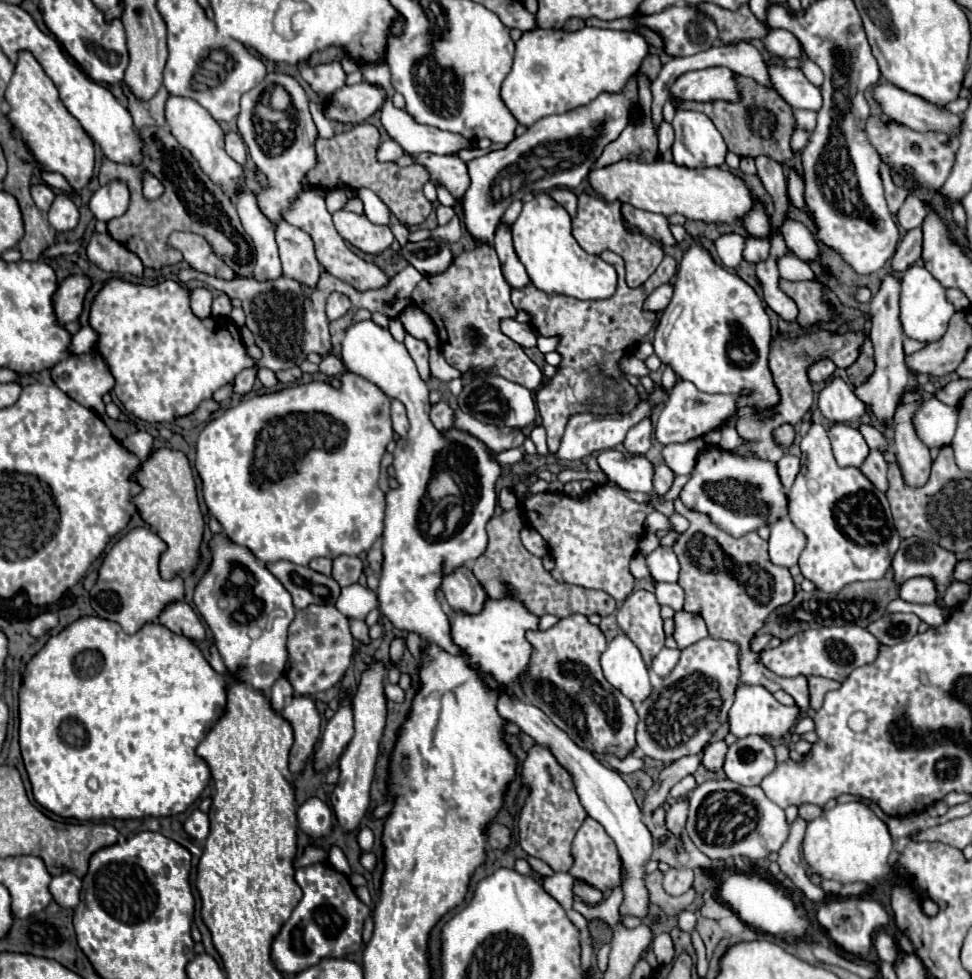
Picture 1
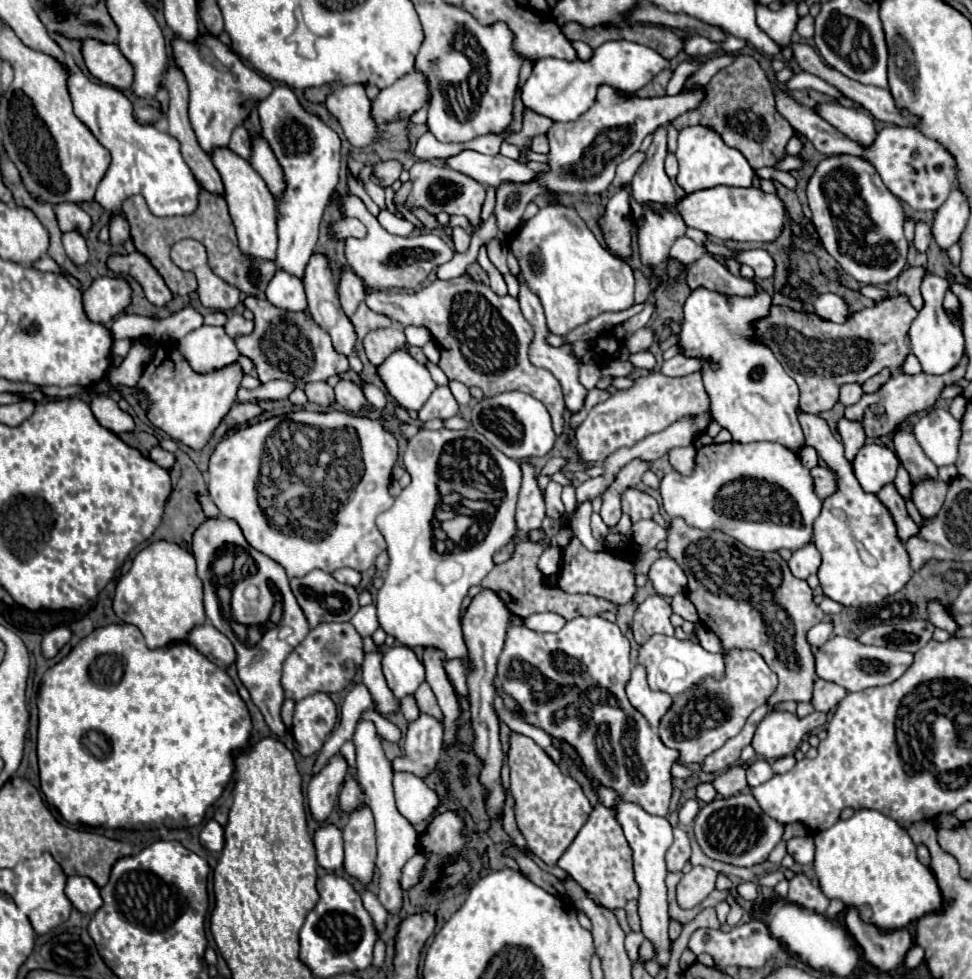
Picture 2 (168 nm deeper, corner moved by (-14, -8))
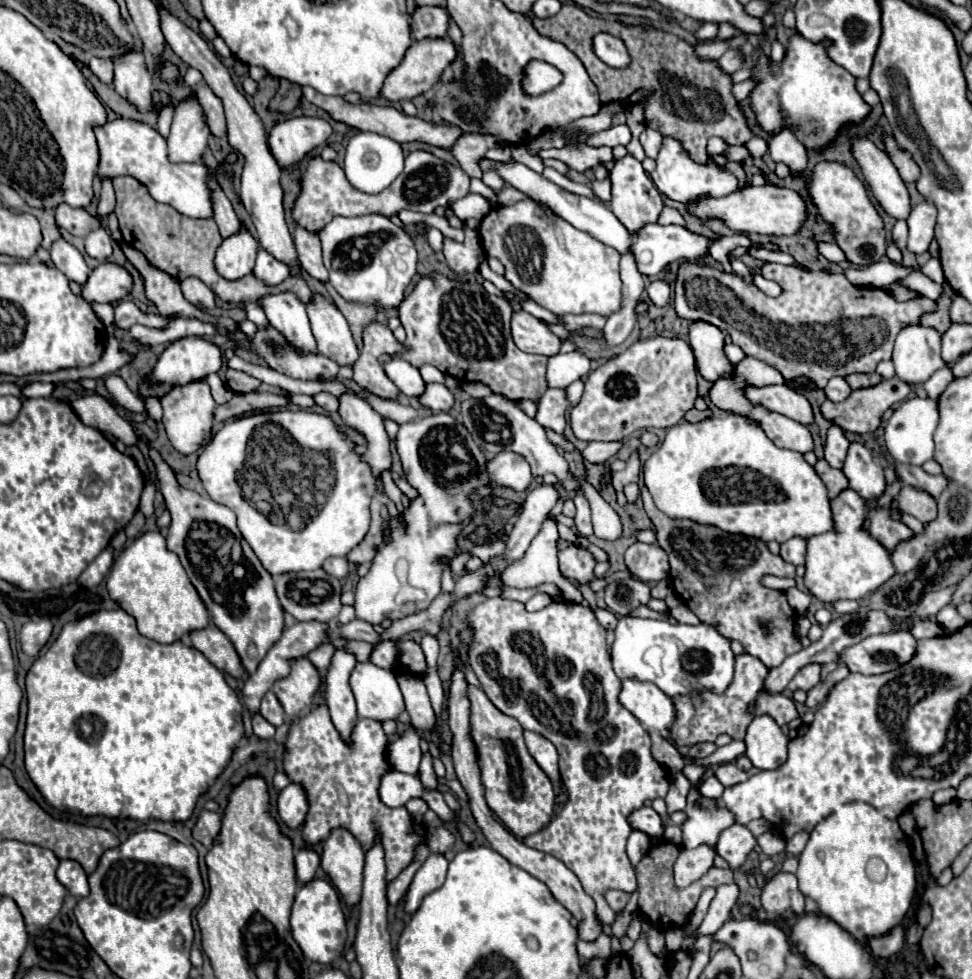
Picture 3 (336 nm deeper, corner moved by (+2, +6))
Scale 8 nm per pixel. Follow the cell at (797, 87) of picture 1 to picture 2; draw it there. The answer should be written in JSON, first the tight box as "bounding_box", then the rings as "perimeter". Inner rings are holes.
{"bounding_box":[816,102,876,146],"perimeter":[[[820,102],[816,104],[816,112],[836,130],[856,142],[862,142],[864,146],[868,146],[868,142],[872,142],[872,138],[876,136],[872,118],[854,108],[844,108],[838,102]]]}

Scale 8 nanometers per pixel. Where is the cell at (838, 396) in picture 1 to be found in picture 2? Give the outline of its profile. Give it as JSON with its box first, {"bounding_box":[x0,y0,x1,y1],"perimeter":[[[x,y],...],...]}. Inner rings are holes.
{"bounding_box":[838,416,866,462],"perimeter":[[[842,416],[838,420],[838,432],[840,432],[842,442],[844,442],[846,458],[852,462],[852,458],[856,456],[856,450],[860,450],[860,446],[864,446],[864,440],[866,440],[864,426],[858,420],[848,420]]]}

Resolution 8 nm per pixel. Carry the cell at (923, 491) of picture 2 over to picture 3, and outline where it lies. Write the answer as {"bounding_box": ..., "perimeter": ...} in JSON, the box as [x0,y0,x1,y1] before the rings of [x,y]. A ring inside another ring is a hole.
{"bounding_box":[898,486,938,524],"perimeter":[[[904,486],[900,490],[898,504],[900,504],[902,512],[918,518],[922,524],[928,524],[928,522],[936,520],[936,516],[938,516],[936,500],[932,500],[932,496],[928,496],[926,492],[920,492],[912,486]]]}

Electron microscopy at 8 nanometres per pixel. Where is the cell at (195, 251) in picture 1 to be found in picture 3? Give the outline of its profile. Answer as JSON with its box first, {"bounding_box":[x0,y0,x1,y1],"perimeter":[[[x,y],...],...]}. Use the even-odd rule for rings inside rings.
{"bounding_box":[180,278,216,310],"perimeter":[[[188,278],[188,280],[180,282],[180,290],[182,290],[184,298],[194,306],[202,306],[206,310],[212,310],[216,304],[216,296],[212,296],[212,290],[202,280]]]}

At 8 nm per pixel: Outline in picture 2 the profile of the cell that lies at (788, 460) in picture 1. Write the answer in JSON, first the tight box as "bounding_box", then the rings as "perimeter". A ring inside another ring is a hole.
{"bounding_box":[810,466,836,498],"perimeter":[[[816,466],[810,470],[810,476],[814,480],[814,492],[818,498],[826,498],[828,494],[832,494],[832,490],[836,490],[836,480],[832,478],[832,472],[824,466]]]}

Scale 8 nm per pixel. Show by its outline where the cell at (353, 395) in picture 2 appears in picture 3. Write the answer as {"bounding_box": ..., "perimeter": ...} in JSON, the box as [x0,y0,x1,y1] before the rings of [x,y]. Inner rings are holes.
{"bounding_box":[340,394,392,492],"perimeter":[[[342,394],[340,398],[340,418],[346,426],[360,432],[368,446],[366,452],[360,456],[364,464],[372,470],[376,490],[384,492],[382,472],[392,470],[392,452],[390,452],[390,440],[384,430],[384,420],[378,416],[372,406],[354,394]]]}

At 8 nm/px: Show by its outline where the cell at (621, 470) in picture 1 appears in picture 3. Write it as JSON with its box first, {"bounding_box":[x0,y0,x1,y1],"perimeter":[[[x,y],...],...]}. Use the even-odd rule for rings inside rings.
{"bounding_box":[644,416,834,542],"perimeter":[[[712,416],[702,422],[686,422],[672,426],[664,442],[644,462],[644,482],[654,504],[670,518],[688,518],[698,524],[716,526],[724,532],[754,536],[758,540],[786,542],[794,536],[810,538],[834,530],[830,498],[824,482],[800,452],[778,448],[760,428],[758,422],[740,416]]]}

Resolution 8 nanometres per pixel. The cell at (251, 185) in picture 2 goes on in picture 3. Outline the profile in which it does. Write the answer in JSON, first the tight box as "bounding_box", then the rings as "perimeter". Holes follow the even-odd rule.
{"bounding_box":[216,230,256,280],"perimeter":[[[244,230],[224,240],[216,252],[216,270],[226,280],[242,280],[254,268],[256,240]]]}

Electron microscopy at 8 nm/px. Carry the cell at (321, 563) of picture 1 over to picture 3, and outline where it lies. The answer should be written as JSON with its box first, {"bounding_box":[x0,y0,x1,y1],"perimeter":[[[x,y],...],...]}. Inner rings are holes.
{"bounding_box":[322,558,348,580],"perimeter":[[[328,558],[322,566],[330,576],[342,580],[348,574],[348,560],[346,558]]]}

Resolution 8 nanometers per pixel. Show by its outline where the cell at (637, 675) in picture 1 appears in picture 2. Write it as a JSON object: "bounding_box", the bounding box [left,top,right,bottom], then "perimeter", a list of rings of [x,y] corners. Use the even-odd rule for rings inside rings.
{"bounding_box":[626,664,672,726],"perimeter":[[[634,664],[630,678],[628,678],[628,684],[626,684],[626,694],[628,694],[628,700],[632,702],[632,706],[652,726],[658,726],[658,722],[664,716],[664,712],[668,710],[668,706],[672,706],[670,694],[664,694],[660,690],[652,690],[648,686],[646,668],[642,664]]]}

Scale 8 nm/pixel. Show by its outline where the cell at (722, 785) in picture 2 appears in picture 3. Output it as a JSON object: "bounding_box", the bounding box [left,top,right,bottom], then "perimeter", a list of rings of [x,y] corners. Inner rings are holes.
{"bounding_box":[714,762,748,786],"perimeter":[[[732,762],[730,764],[720,764],[714,774],[722,782],[722,786],[734,786],[734,784],[744,782],[748,778],[748,774],[742,772],[742,770],[738,770]]]}

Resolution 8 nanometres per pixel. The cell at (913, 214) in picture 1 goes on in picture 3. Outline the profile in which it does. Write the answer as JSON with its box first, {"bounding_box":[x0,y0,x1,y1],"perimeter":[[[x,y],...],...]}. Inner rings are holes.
{"bounding_box":[892,220,908,250],"perimeter":[[[898,220],[896,224],[894,224],[894,228],[892,228],[892,240],[894,240],[894,244],[902,250],[902,248],[906,248],[906,240],[908,240],[908,226],[906,226],[906,222],[904,220]]]}

